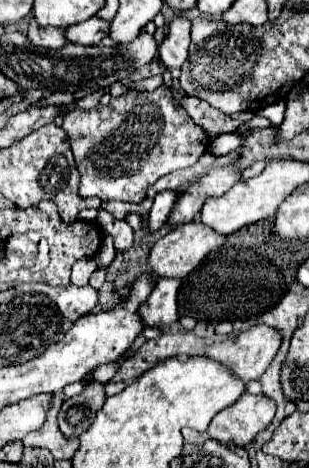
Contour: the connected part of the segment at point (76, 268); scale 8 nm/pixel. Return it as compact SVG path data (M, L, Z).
M81 258L73 264L73 274L71 274L71 282L73 284L87 284L89 282L89 276L97 270L97 262L95 258Z

